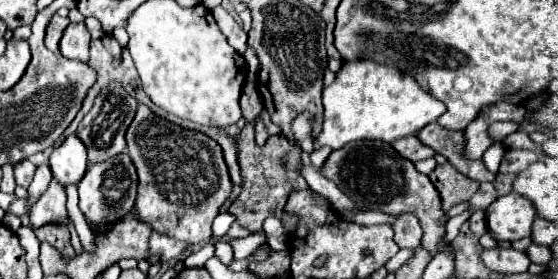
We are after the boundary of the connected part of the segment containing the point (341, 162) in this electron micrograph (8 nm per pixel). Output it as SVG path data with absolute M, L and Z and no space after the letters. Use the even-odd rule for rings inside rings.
M354 141L334 151L322 167L322 175L336 183L336 187L346 193L356 207L366 207L372 211L412 211L420 219L424 231L420 245L434 257L446 251L450 245L444 243L446 237L446 211L442 209L440 195L428 175L416 171L414 163L404 159L392 145L382 141Z

